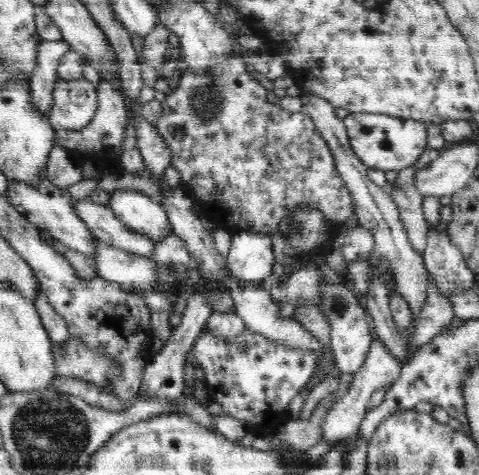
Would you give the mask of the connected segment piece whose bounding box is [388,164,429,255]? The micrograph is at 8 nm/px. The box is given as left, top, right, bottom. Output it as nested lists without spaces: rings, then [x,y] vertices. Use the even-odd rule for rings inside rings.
[[[416,164],[399,171],[394,182],[395,189],[388,190],[388,193],[397,204],[410,244],[422,255],[426,248],[429,227],[422,210],[423,196],[420,191],[416,191],[416,183],[414,183],[416,172],[418,172]]]

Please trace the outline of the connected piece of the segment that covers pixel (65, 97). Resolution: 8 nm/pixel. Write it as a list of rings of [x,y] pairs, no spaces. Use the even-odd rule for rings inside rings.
[[[57,78],[53,91],[52,110],[48,116],[54,130],[80,130],[92,120],[97,111],[97,88],[86,79]]]

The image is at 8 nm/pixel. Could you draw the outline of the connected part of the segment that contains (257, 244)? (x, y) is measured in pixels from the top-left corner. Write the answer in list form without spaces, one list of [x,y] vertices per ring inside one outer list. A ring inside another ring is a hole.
[[[256,232],[232,234],[231,247],[225,259],[225,267],[229,276],[255,285],[261,284],[264,279],[271,276],[272,265],[276,261],[271,237]]]

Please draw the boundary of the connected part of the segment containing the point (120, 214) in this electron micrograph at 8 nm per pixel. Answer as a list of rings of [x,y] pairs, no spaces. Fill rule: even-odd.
[[[115,190],[110,193],[107,207],[129,230],[157,243],[173,233],[168,215],[156,197],[137,190]]]

